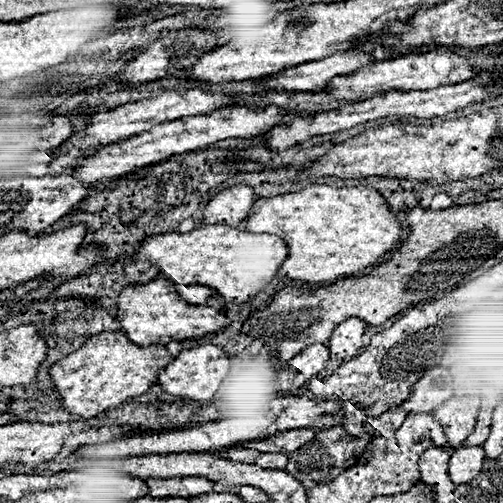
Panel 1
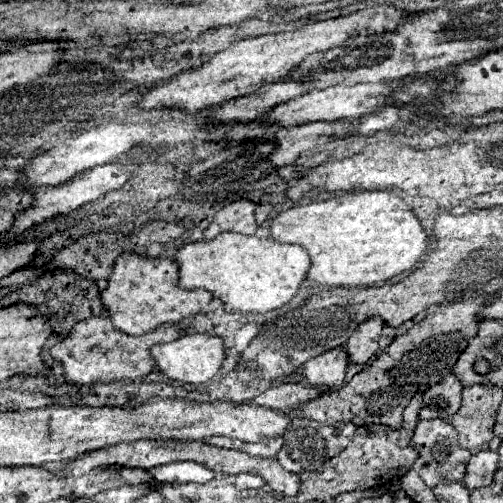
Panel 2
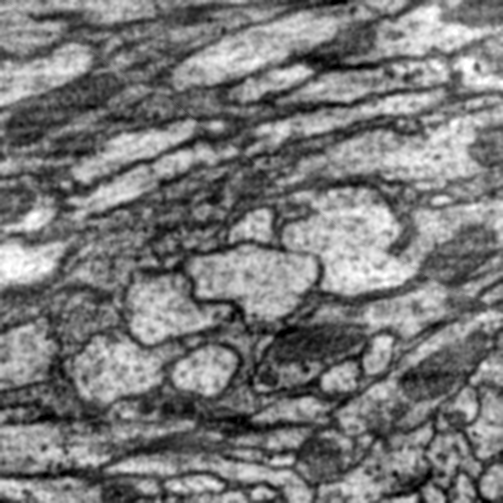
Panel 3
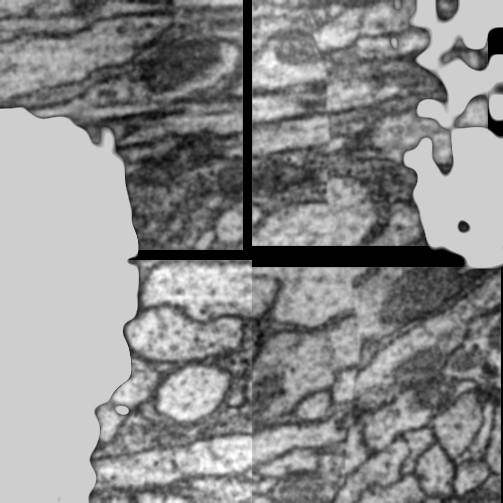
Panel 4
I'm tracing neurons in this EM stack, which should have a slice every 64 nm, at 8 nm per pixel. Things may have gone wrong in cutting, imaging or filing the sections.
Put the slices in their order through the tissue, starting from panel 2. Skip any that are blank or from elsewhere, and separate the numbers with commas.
2, 3, 1, 4

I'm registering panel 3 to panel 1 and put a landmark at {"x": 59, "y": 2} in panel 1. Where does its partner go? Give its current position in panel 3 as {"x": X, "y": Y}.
{"x": 53, "y": 2}

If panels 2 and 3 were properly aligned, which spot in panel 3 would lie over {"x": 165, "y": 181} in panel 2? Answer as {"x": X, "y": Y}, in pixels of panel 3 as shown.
{"x": 182, "y": 190}

